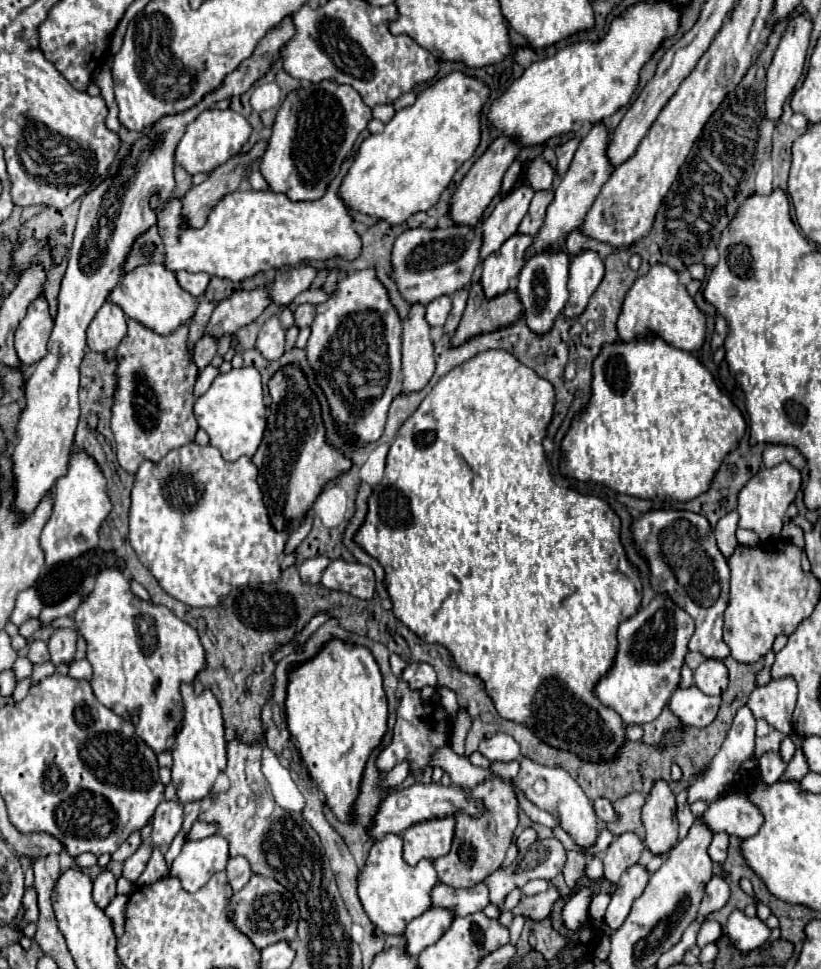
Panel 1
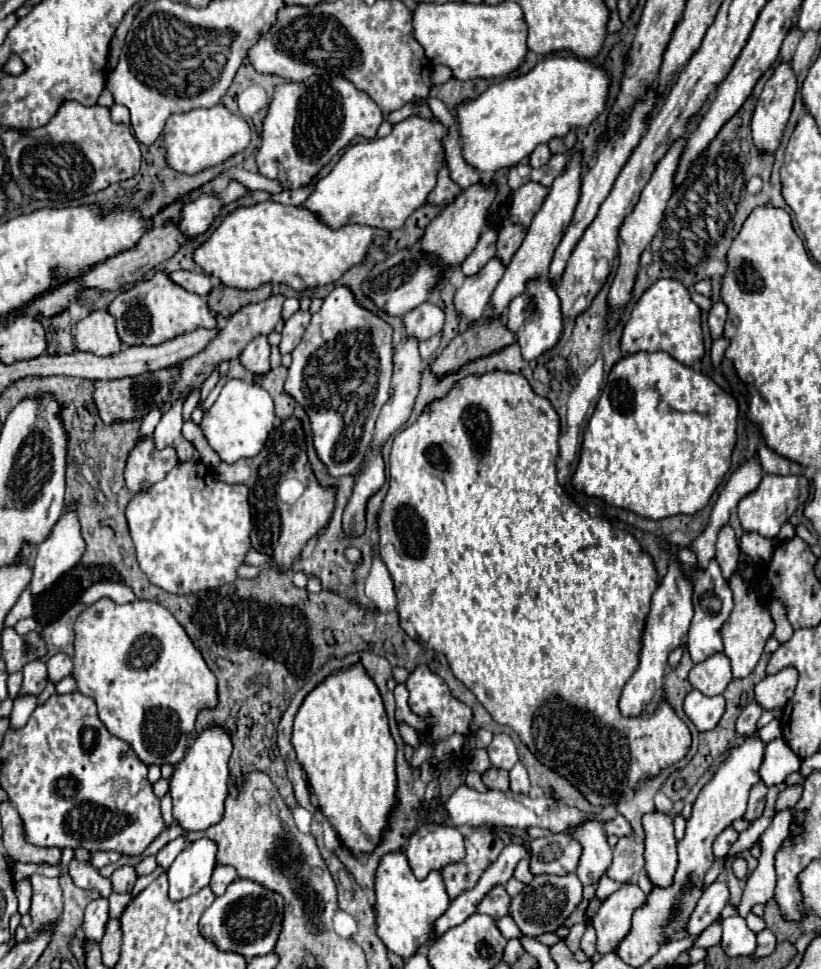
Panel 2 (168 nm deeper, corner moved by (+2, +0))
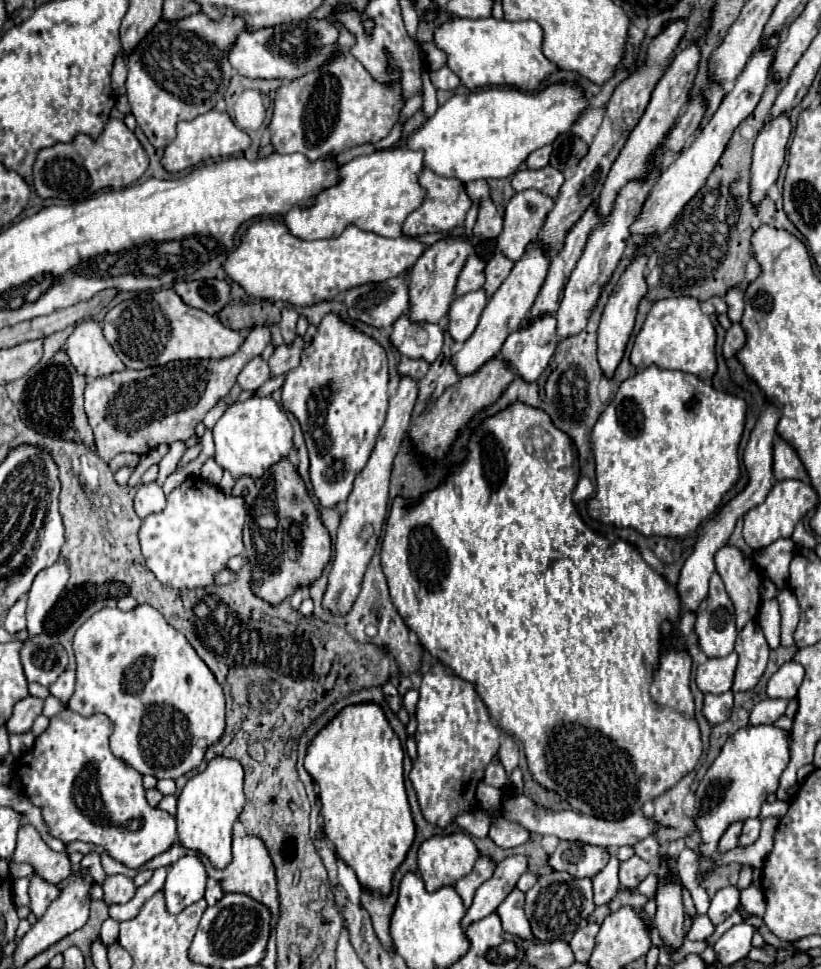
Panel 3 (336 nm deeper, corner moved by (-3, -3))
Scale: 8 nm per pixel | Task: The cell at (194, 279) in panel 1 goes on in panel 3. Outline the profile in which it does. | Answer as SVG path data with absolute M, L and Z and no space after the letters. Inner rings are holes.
M184 280L176 282L174 290L186 304L212 316L230 302L230 286L226 280Z

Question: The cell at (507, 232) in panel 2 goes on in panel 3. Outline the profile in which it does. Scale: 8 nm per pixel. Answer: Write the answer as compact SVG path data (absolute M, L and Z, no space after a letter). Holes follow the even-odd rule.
M496 252L488 266L486 266L486 284L484 284L484 290L488 294L488 298L500 288L500 284L508 278L510 270L512 270L514 262L510 258L506 258L502 252Z

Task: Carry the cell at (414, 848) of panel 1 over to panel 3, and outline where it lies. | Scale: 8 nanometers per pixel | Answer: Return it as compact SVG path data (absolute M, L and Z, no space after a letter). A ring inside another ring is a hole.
M452 832L452 834L444 834L444 836L436 834L428 840L424 840L418 848L418 874L422 876L426 890L434 892L442 886L454 886L456 880L460 880L462 876L466 876L470 872L470 868L478 860L478 856L480 856L480 852L468 834L464 834L464 832Z

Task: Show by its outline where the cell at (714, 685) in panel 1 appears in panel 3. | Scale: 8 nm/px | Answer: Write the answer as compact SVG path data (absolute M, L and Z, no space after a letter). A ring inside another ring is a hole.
M732 652L724 658L708 658L696 670L696 684L706 694L722 694L732 688L738 654Z

